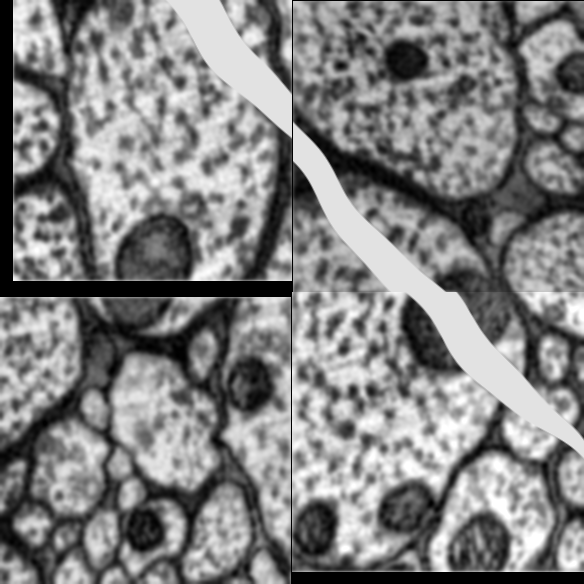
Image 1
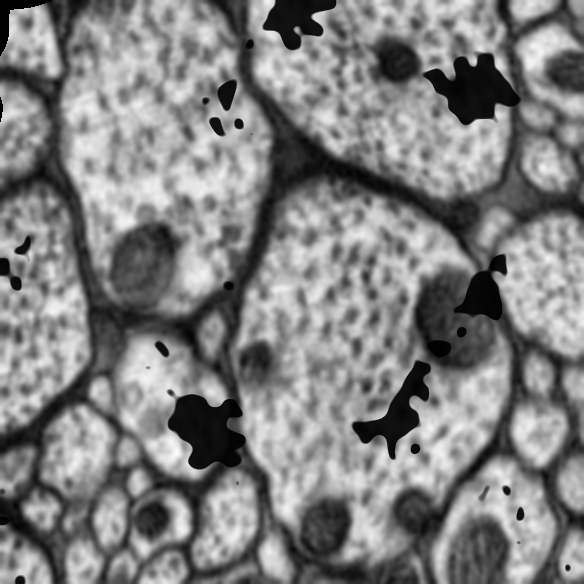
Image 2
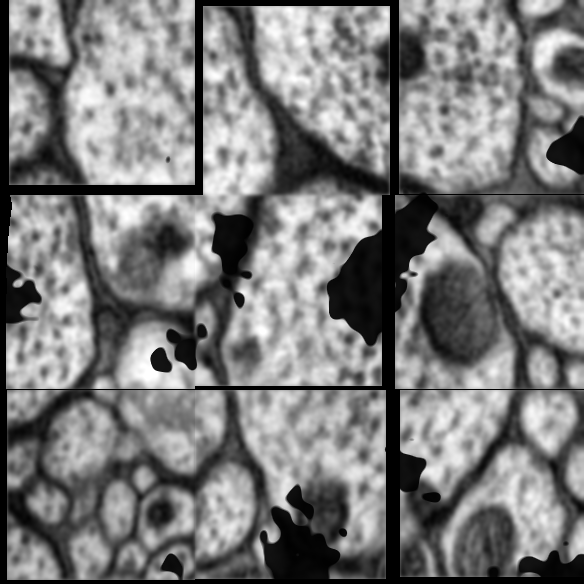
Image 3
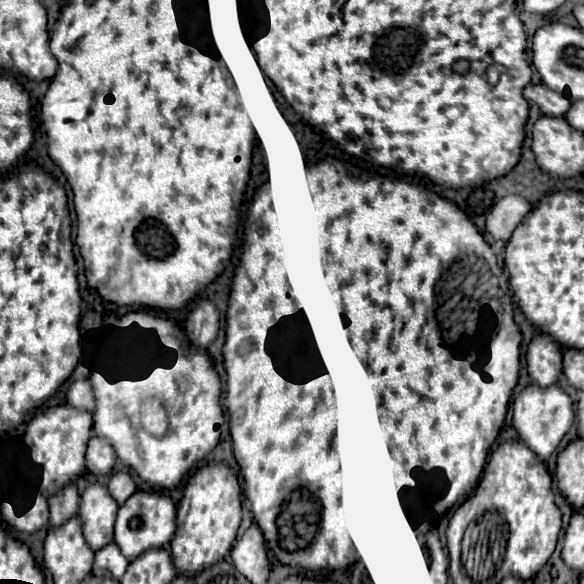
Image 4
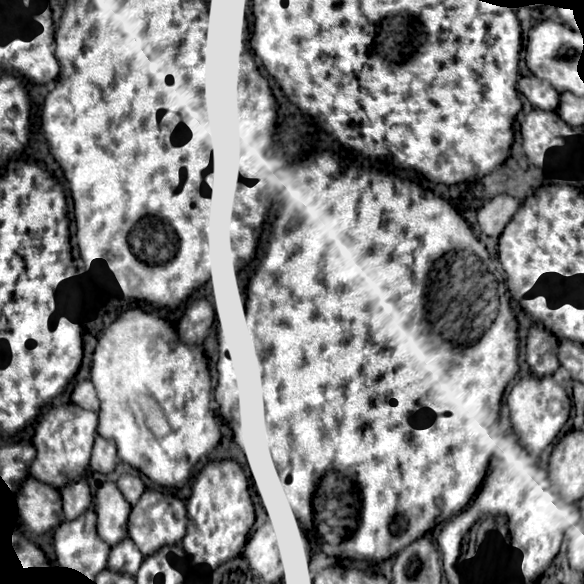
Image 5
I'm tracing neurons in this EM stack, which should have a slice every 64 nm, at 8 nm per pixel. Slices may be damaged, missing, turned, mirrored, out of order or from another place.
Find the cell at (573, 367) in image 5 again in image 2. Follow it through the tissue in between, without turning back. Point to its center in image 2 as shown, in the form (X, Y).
(581, 388)

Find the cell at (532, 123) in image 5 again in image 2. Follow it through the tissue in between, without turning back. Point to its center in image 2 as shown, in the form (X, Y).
(548, 167)

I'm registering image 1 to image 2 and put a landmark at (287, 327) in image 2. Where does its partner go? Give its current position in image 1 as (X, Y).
(275, 341)

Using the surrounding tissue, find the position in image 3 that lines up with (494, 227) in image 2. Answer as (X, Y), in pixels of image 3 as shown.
(499, 226)

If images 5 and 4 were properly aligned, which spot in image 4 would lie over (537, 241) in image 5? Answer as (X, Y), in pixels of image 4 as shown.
(545, 241)

